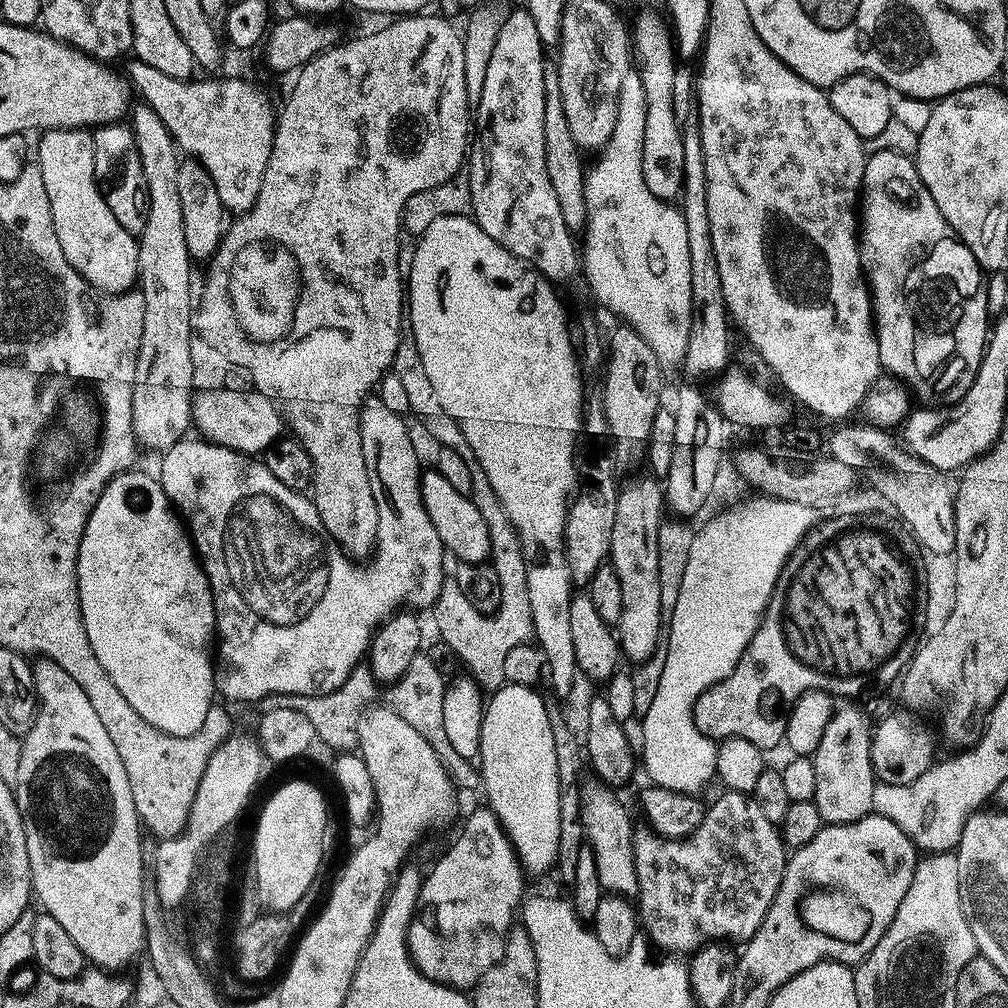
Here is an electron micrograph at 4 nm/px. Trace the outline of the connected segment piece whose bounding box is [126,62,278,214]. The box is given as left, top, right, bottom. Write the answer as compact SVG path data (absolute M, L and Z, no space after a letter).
M132 62L126 71L131 87L144 95L143 103L162 118L166 130L170 130L176 147L185 157L191 158L205 168L217 187L221 202L229 213L247 214L258 202L260 191L266 187L264 175L268 172L268 163L272 160L272 148L278 144L278 112L272 109L268 96L259 92L252 84L244 80L216 80L220 78L200 78L195 82L166 78L162 70Z

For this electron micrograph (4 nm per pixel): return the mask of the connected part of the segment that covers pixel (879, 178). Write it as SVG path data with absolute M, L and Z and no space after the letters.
M873 152L869 155L866 174L864 175L864 191L862 193L860 263L864 265L864 274L870 285L874 301L874 327L876 329L876 338L880 342L880 367L889 377L903 382L917 397L920 395L924 400L932 400L935 396L944 396L951 388L958 387L960 379L967 372L969 375L975 374L979 370L990 339L986 276L981 271L981 266L974 258L971 250L960 243L960 237L948 225L942 210L938 210L938 202L934 202L934 194L930 194L930 190L926 190L926 182L922 182L922 178L918 174L915 159L903 156L898 152Z

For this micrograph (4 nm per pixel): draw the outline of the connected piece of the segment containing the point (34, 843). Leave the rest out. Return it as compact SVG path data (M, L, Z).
M42 656L33 663L35 674L35 686L37 694L37 716L35 725L31 728L30 734L25 736L22 742L22 759L18 771L18 784L14 789L16 801L19 802L19 810L22 814L24 829L26 830L26 846L30 850L30 870L32 871L32 891L35 899L40 900L40 904L45 913L53 916L70 934L74 944L82 950L89 965L97 969L107 970L109 973L119 973L119 968L124 968L127 964L132 964L136 959L141 959L146 948L146 929L144 927L144 898L146 887L144 888L144 844L140 841L140 828L142 821L134 802L134 794L130 787L129 772L126 770L122 756L110 737L109 730L103 725L98 716L97 710L90 703L85 690L62 666L58 666L52 659Z

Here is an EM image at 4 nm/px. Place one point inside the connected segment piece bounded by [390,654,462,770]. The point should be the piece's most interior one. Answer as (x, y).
(419, 698)

